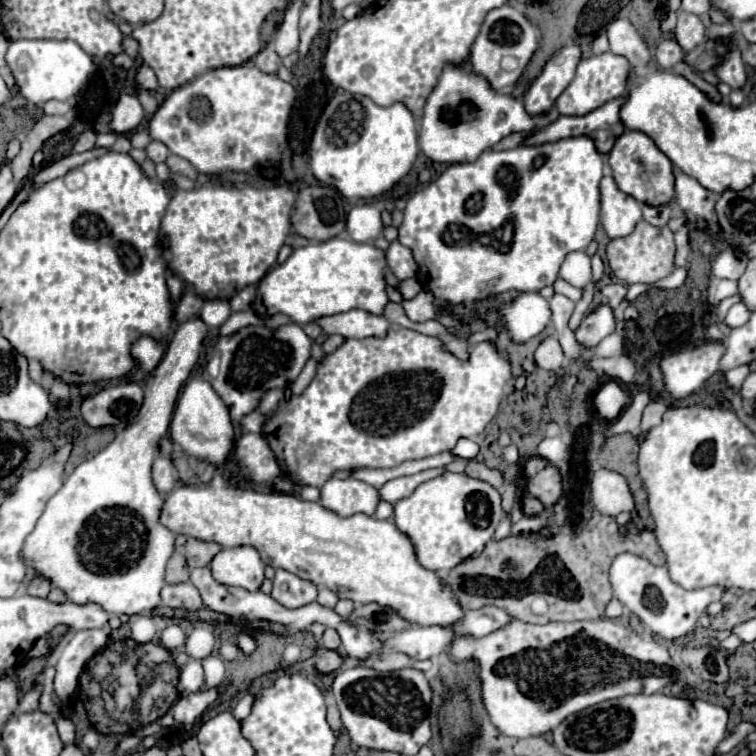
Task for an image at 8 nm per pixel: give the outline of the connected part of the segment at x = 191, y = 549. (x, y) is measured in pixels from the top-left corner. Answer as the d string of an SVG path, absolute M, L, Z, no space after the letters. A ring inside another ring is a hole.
M189 537L187 545L185 545L185 559L187 559L187 563L189 563L191 569L193 567L205 567L205 565L209 565L209 561L213 561L213 557L221 549L223 547L217 545L217 543L207 543L207 541Z

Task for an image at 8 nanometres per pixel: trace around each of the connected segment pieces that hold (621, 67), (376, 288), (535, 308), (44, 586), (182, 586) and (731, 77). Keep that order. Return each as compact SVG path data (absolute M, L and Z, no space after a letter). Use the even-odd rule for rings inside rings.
M603 53L597 57L583 57L581 63L577 65L573 81L567 85L567 89L557 97L555 107L561 115L585 115L591 113L593 109L601 107L603 103L621 97L627 91L627 81L629 81L629 71L631 65L625 57L613 55L613 53Z
M333 237L323 243L309 243L293 249L285 263L273 267L259 283L261 315L285 313L293 323L309 323L321 315L335 315L349 309L363 309L373 315L383 315L389 303L385 293L385 251L369 243L353 243Z
M521 293L513 301L501 303L499 309L503 327L509 329L515 343L525 343L527 339L539 335L551 321L551 309L547 299L539 293Z
M35 577L35 579L29 581L27 587L25 587L25 591L27 591L29 595L41 597L41 599L45 599L45 597L49 595L49 589L51 589L51 583L49 583L47 579L43 579L43 577ZM39 579L41 579L41 581L39 581Z
M179 583L179 585L165 585L161 589L161 601L165 607L171 609L187 609L187 611L199 611L203 607L201 595L197 593L193 583Z
M739 49L731 51L723 61L721 65L715 69L715 73L719 75L719 79L723 83L727 83L731 89L741 89L747 81L747 73L745 73L745 63L741 59L741 53Z

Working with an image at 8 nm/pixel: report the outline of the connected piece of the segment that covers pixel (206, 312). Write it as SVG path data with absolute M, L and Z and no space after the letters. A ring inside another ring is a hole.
M209 299L205 301L203 309L201 309L201 319L209 325L209 327L219 327L223 325L231 315L231 307L227 301L221 299Z

